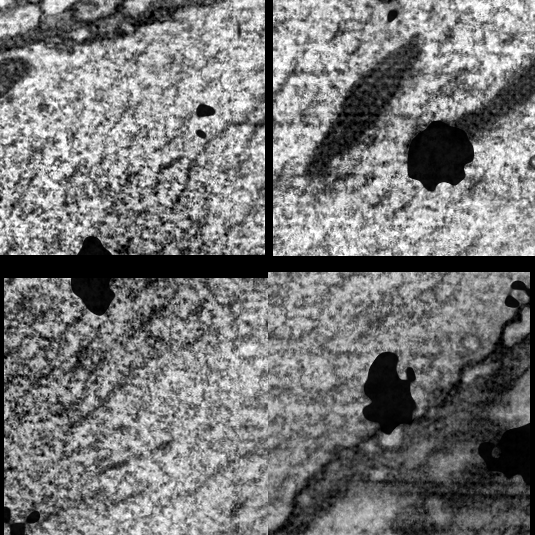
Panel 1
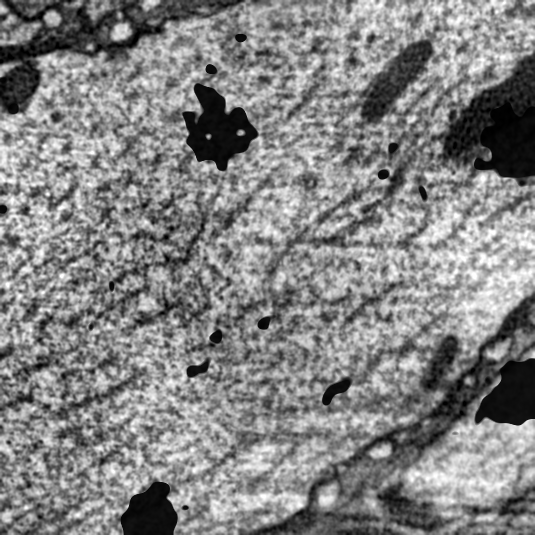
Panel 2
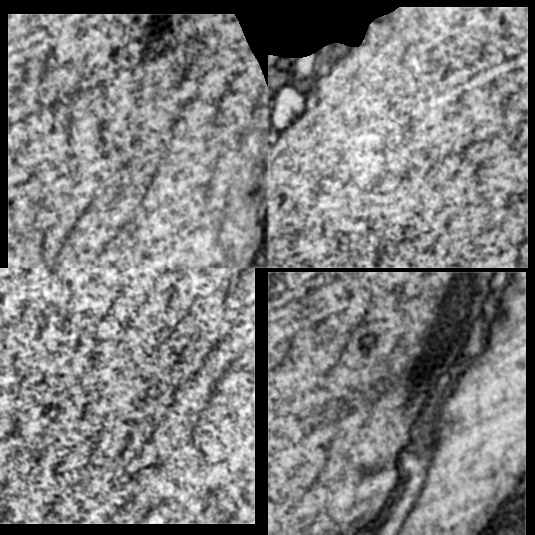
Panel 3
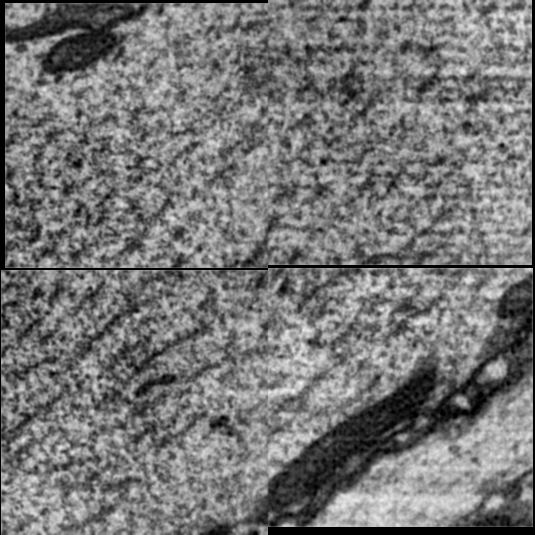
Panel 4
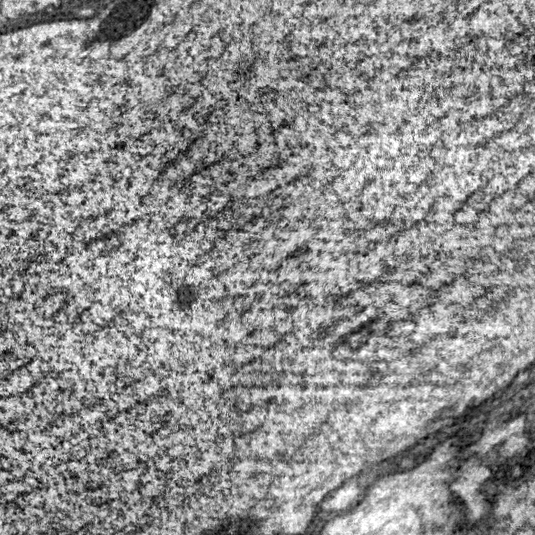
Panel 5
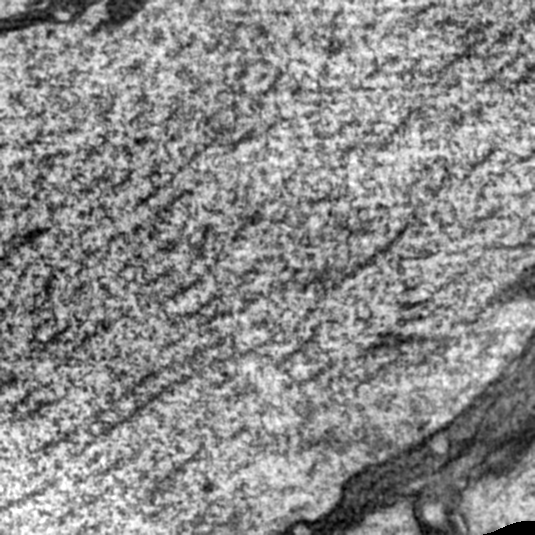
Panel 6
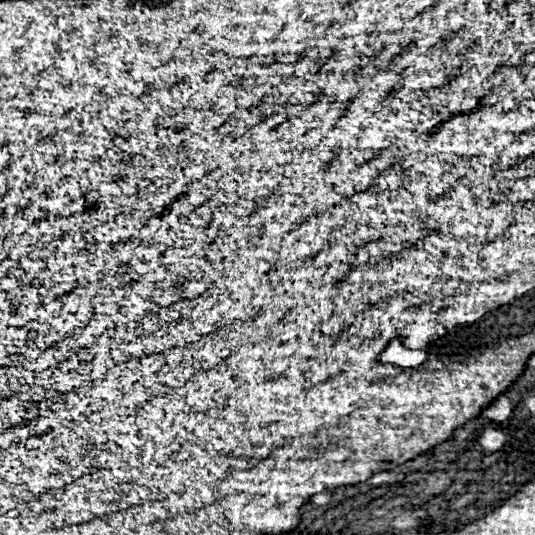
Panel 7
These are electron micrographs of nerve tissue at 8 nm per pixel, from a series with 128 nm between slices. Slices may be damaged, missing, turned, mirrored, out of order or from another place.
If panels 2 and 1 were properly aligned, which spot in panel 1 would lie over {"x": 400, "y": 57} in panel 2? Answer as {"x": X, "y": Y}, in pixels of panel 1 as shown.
{"x": 391, "y": 48}

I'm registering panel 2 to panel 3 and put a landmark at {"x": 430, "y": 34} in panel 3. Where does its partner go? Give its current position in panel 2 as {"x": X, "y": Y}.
{"x": 305, "y": 15}

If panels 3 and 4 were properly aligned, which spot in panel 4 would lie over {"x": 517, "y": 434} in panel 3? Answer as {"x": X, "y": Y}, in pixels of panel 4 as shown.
{"x": 426, "y": 520}

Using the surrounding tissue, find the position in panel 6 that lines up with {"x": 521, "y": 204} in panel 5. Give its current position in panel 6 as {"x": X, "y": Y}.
{"x": 513, "y": 181}

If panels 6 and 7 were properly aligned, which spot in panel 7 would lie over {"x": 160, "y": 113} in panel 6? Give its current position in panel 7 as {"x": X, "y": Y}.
{"x": 170, "y": 119}

